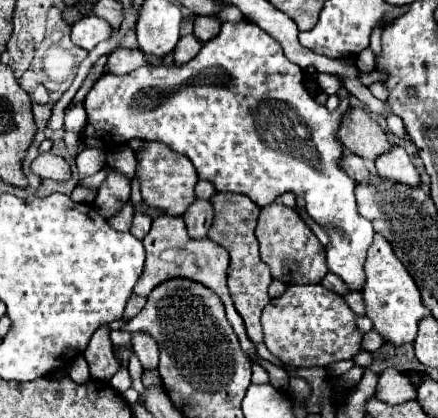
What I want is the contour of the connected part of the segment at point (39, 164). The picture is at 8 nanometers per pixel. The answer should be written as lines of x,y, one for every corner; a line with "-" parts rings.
41,153
31,163
31,171
41,179
55,179
55,181
67,181
71,175
67,161
53,153

